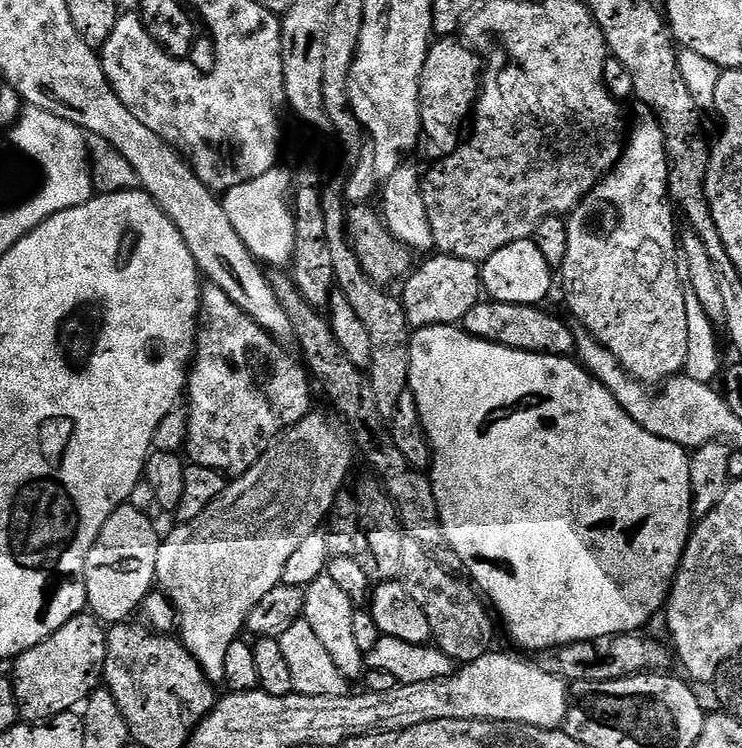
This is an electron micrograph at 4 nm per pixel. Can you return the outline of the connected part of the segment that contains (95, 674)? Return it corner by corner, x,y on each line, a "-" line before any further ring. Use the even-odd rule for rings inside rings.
85,610
79,616
70,618
66,626
54,630
50,638
15,657
10,679
21,717
28,722
47,722
63,712
73,711
77,707
75,704
83,705
101,687
107,641
105,625
91,611

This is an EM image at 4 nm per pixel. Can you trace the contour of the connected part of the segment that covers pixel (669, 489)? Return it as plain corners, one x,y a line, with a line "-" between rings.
439,324
438,326
430,326
429,328
415,329
415,331
411,333
410,339
412,345
410,346
410,374
408,375
408,386
418,402
420,421
422,422
424,433
427,434
428,443
433,451
432,459
430,461
430,479
432,481
436,505
440,511
440,524
444,528
445,541
450,545
450,548
452,544
453,554
464,563
465,570
469,572
467,575
474,581
475,587
487,597
491,607
495,609
498,616
498,611
500,611
500,616
504,619
504,624
508,627
509,634
516,639
517,646
525,648
528,652
533,652
533,654
539,654
547,652
550,648
562,646
563,644
586,642
587,640
606,638
607,636
622,636
625,634
639,633
641,629
643,629
640,627
642,627
643,624
650,623
652,615
654,615
659,608
661,611
661,609
665,607
668,594
672,590
672,582
676,579
676,571
682,566
688,539
692,536
694,517
692,515
690,462
688,461
690,455
689,449
678,446
674,442
666,442
666,438
658,438
654,434
650,434
650,430
638,426
638,422
634,422
634,418
630,418
630,414
626,414
626,410
622,410
622,406
614,398
614,394
610,394
610,390
600,388
599,390
595,390
596,392
588,392
584,396
584,401
580,404
580,384
591,385
593,383
593,378
591,372
575,359
566,356
543,356
540,352
519,352
518,350
507,348
501,344
491,344
485,340
479,340
478,338
469,336
467,332
451,324

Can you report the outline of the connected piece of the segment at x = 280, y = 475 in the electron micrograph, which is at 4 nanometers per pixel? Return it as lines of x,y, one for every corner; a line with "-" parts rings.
309,411
308,415
303,416
293,428
288,429
279,439
269,444
267,450
258,458
258,462
254,462
254,466
250,466
250,470
246,470
242,475
235,477
225,487
223,494
201,516
194,518
194,522
180,524
169,536
163,537
158,550
158,562
156,563
156,584
159,591
163,592
176,608
180,643
186,646
186,650
190,650
190,654
198,662
198,666
202,666
202,670
211,684
217,686
224,684
226,654
230,650
230,642
234,642
245,631
250,610
254,610
254,606
258,606
258,602
262,602
262,598
266,598
266,594
270,594
270,590
274,590
275,587
282,584
286,562
290,562
294,550
305,547
308,541
319,533
316,531
322,528
325,521
329,519
329,512
332,511
334,506
335,496
340,494
345,487
343,486
344,479
347,478
348,471
352,468
352,456
354,457
353,441
350,439
349,433
339,423
336,423
337,425
331,424
322,413
316,411

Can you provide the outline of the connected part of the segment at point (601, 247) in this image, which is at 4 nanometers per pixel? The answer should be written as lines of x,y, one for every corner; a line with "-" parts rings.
655,119
644,120
636,129
631,129
626,140
624,156
616,163
615,168
604,177
600,183
595,184
587,194
580,200
580,203
572,209
567,217
570,238
566,242
566,262
562,269
564,275
564,300
572,311
571,319
579,327
591,334
635,380
641,380
649,386
659,386
672,376
681,375
684,371
688,343
690,342
690,329
686,327
686,284
682,279
682,268
678,263
678,227
676,228
677,213
674,205
668,199
668,158
666,146
664,145
663,132

